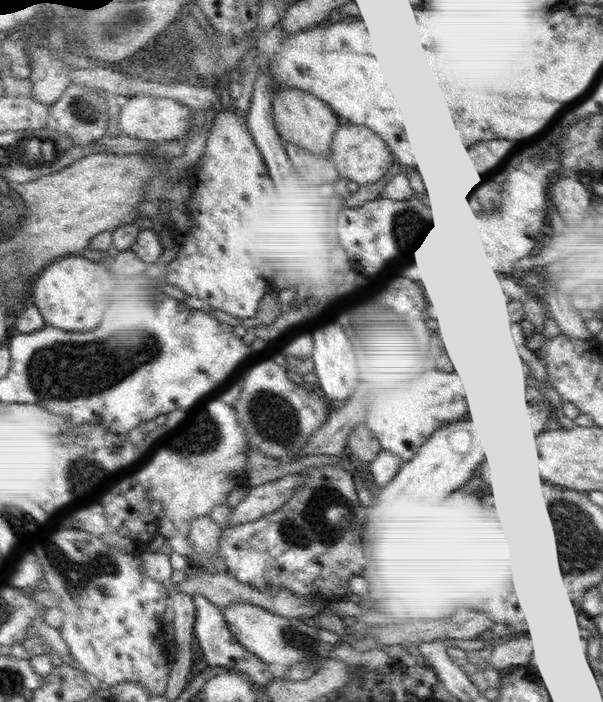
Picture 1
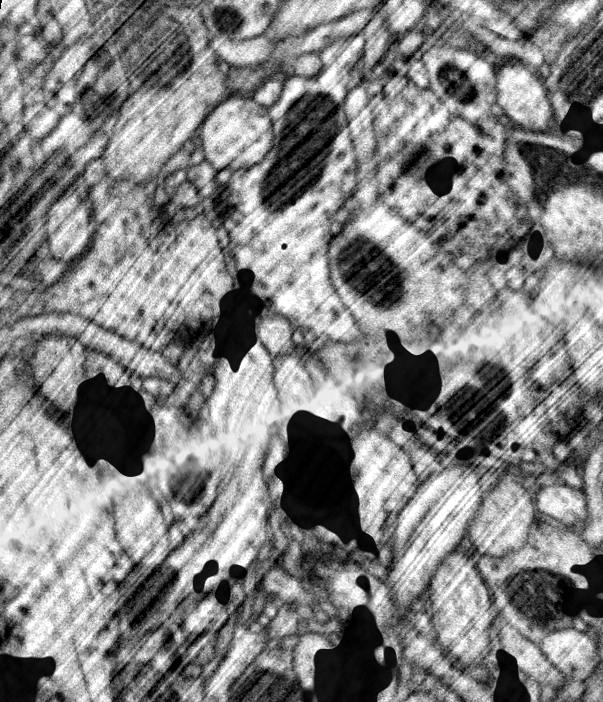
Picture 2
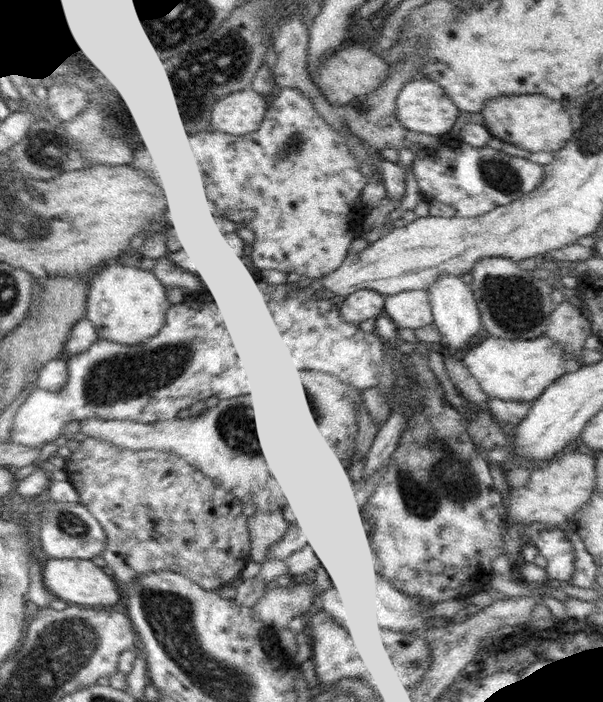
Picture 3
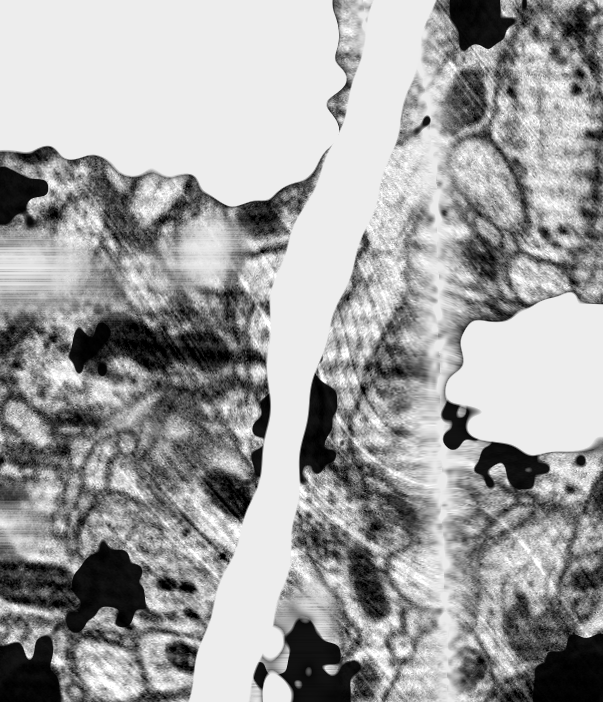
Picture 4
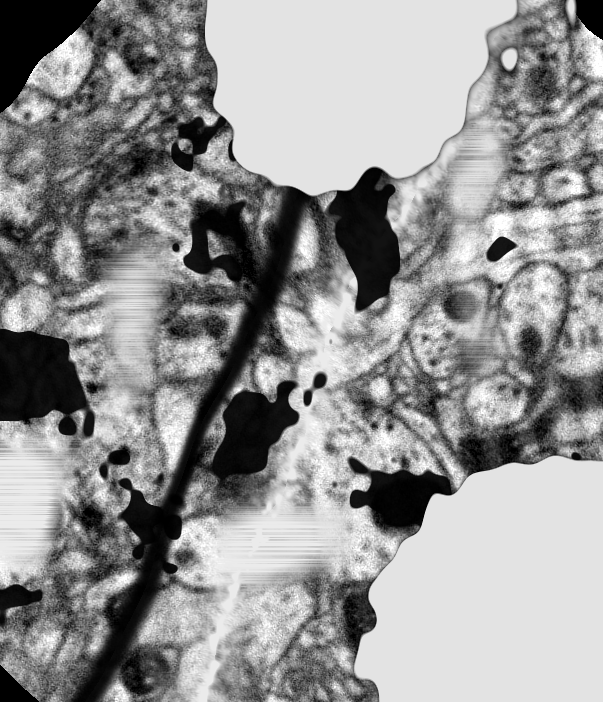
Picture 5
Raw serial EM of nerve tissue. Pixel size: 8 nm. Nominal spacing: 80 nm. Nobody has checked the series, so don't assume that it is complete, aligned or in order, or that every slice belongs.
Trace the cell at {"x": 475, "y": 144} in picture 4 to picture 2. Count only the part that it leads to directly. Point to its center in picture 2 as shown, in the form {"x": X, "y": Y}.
{"x": 142, "y": 530}

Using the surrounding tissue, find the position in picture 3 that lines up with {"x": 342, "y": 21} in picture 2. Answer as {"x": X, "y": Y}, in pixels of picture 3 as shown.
{"x": 7, "y": 417}

